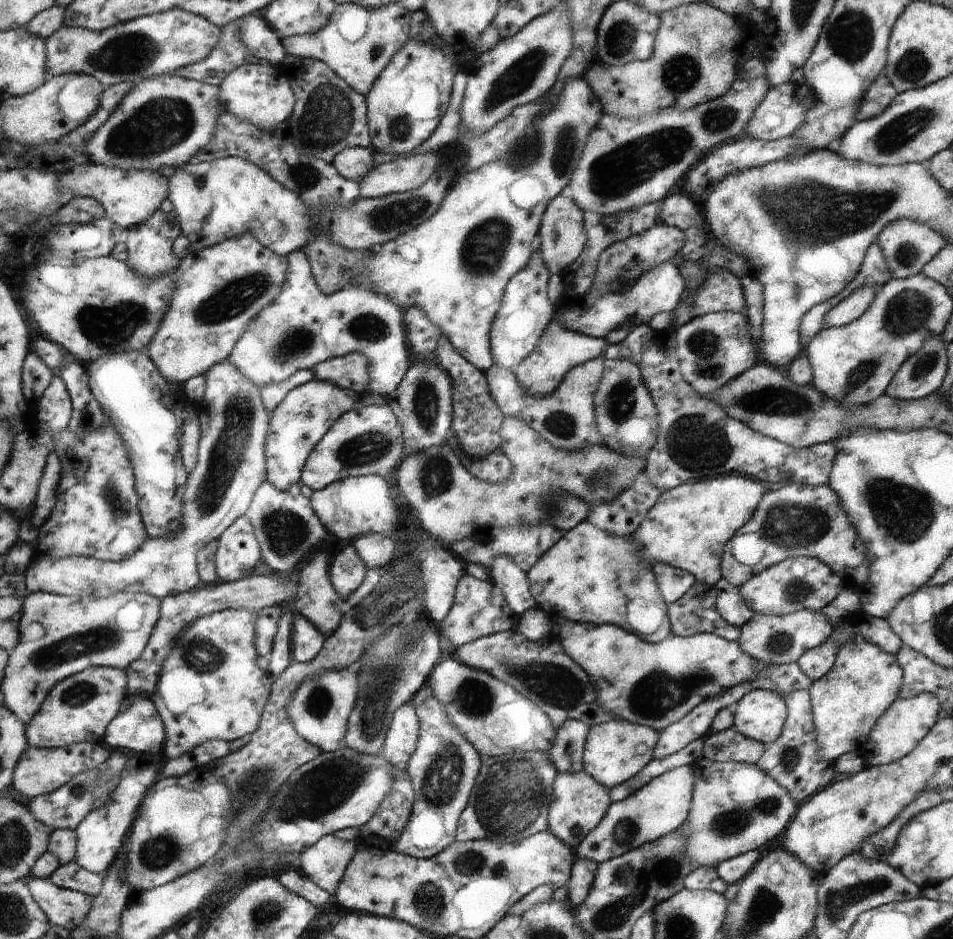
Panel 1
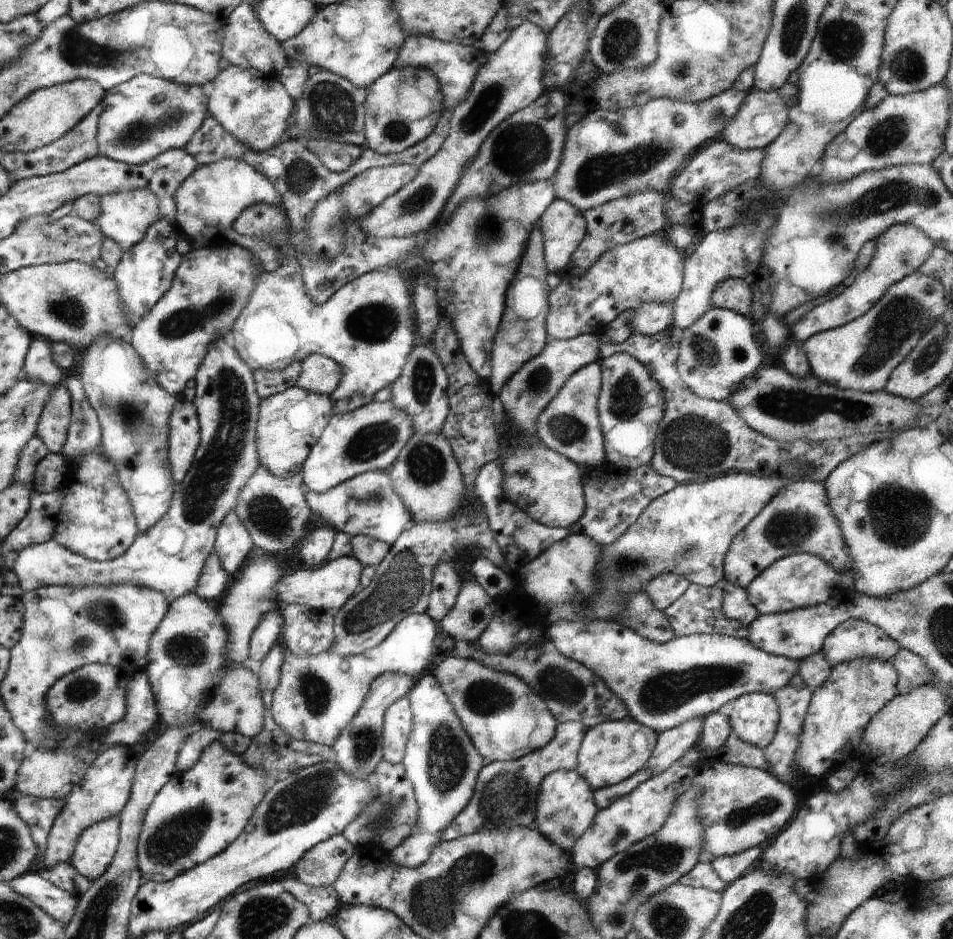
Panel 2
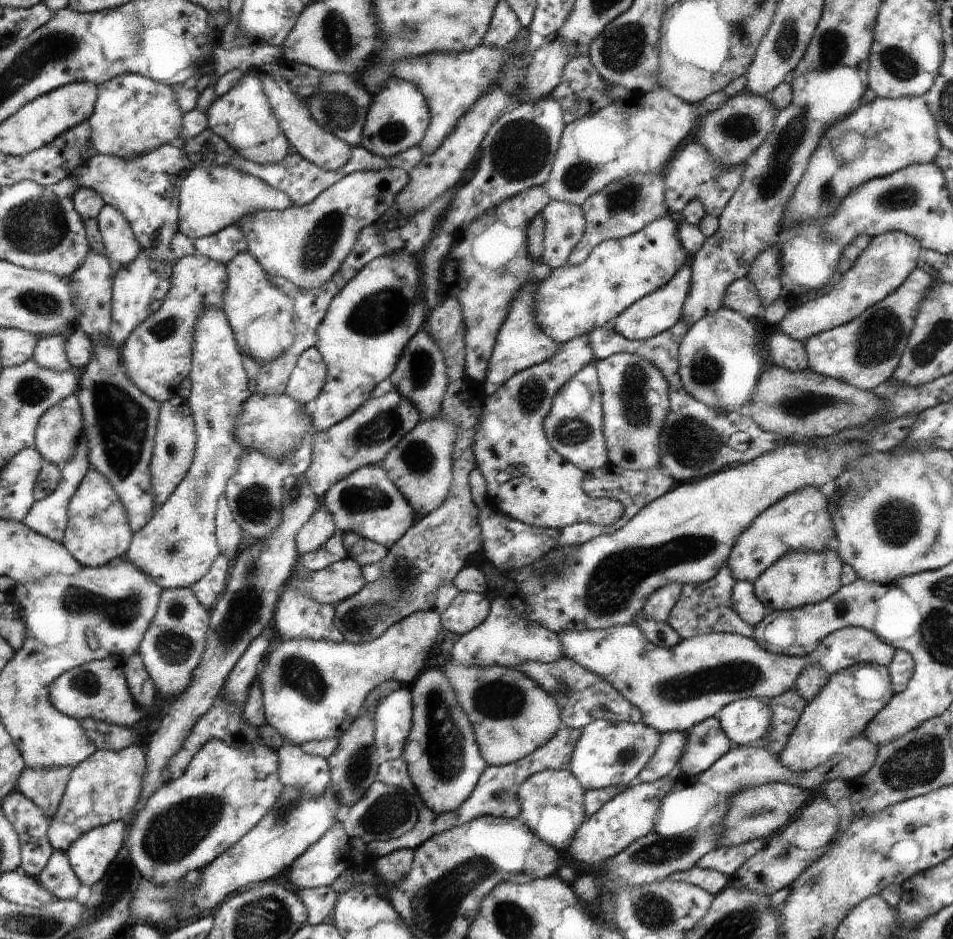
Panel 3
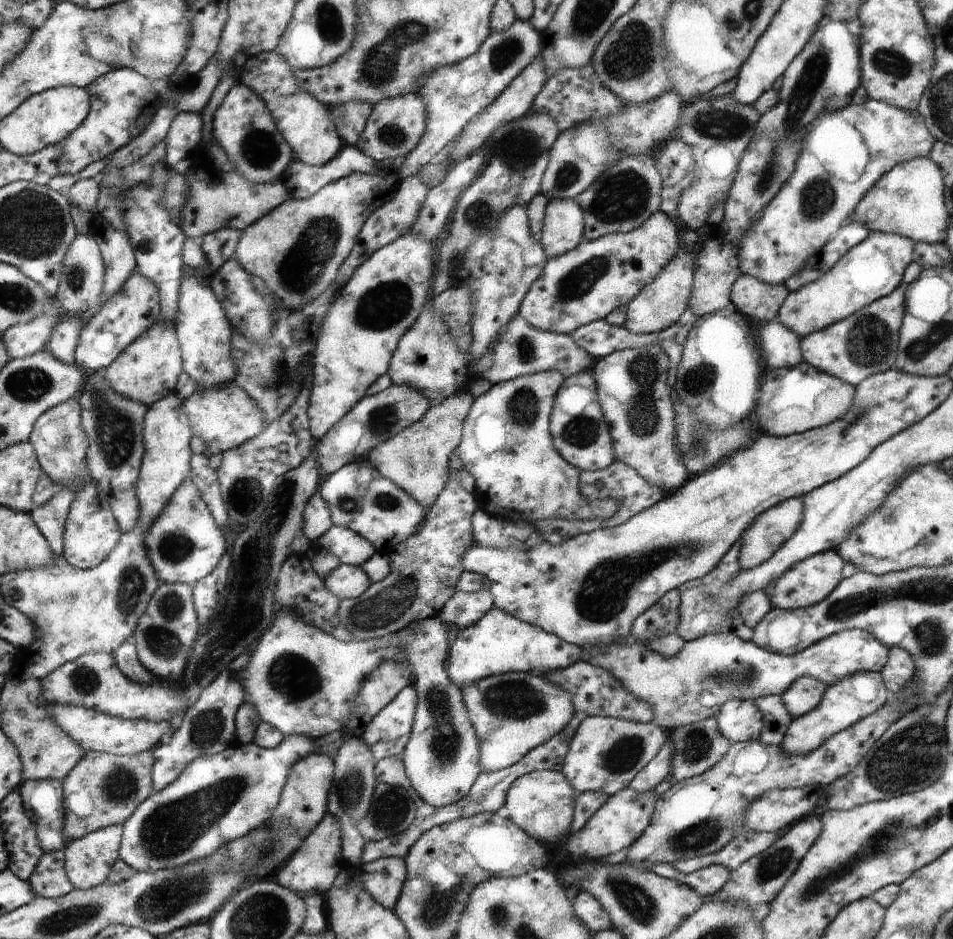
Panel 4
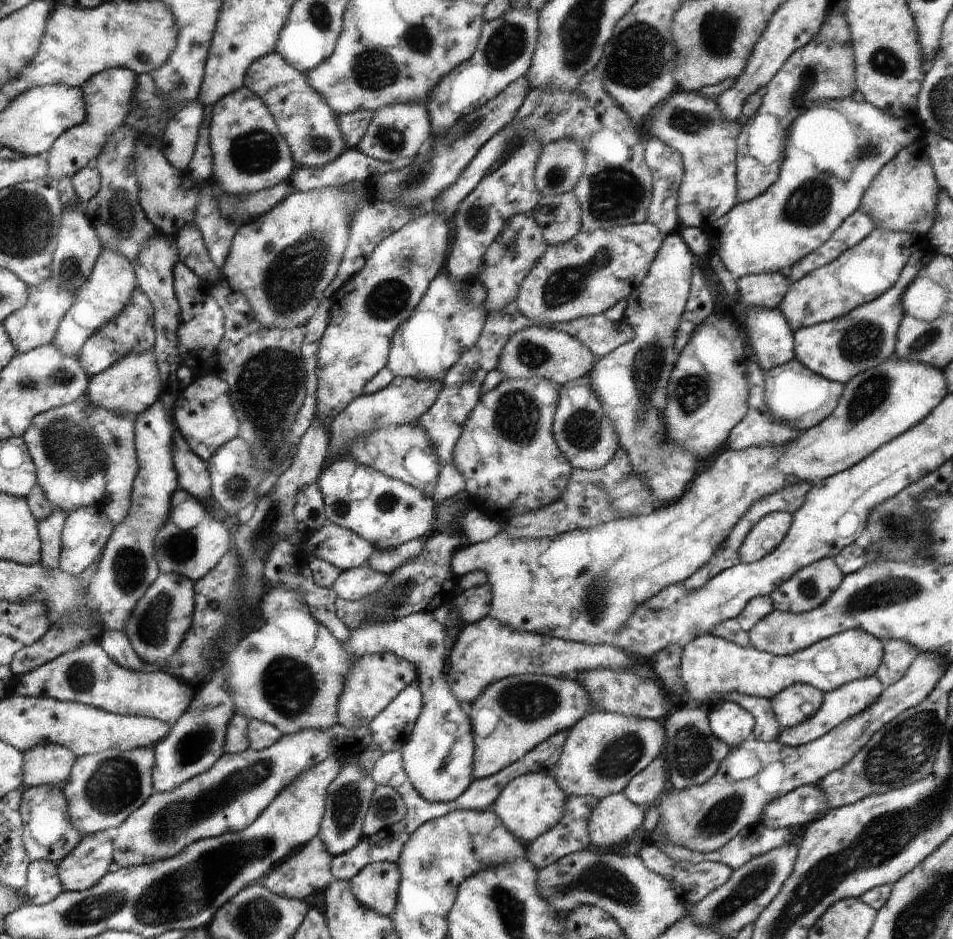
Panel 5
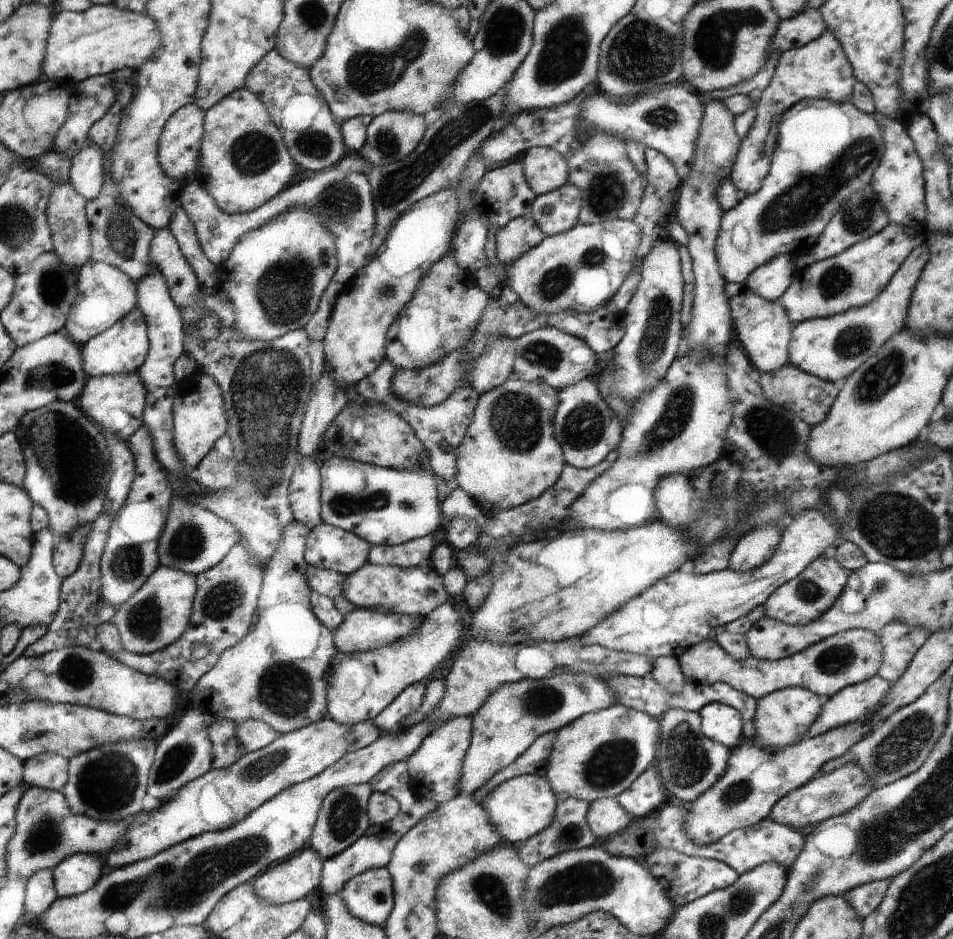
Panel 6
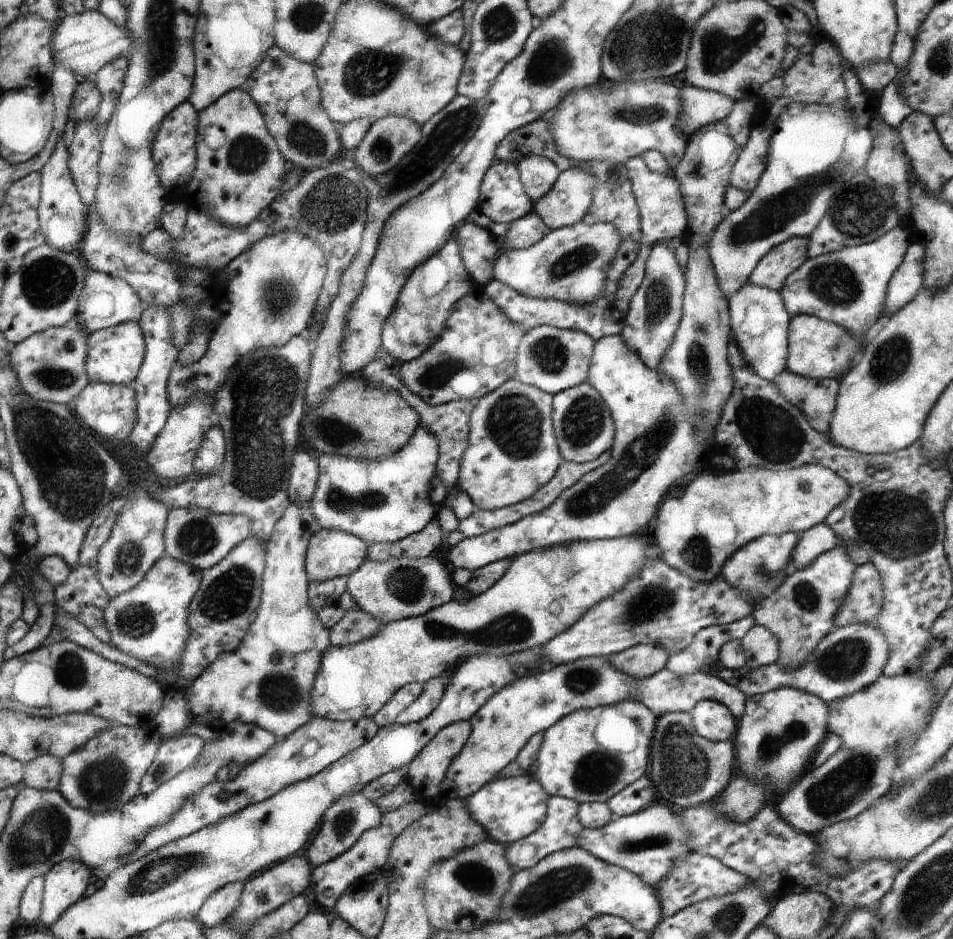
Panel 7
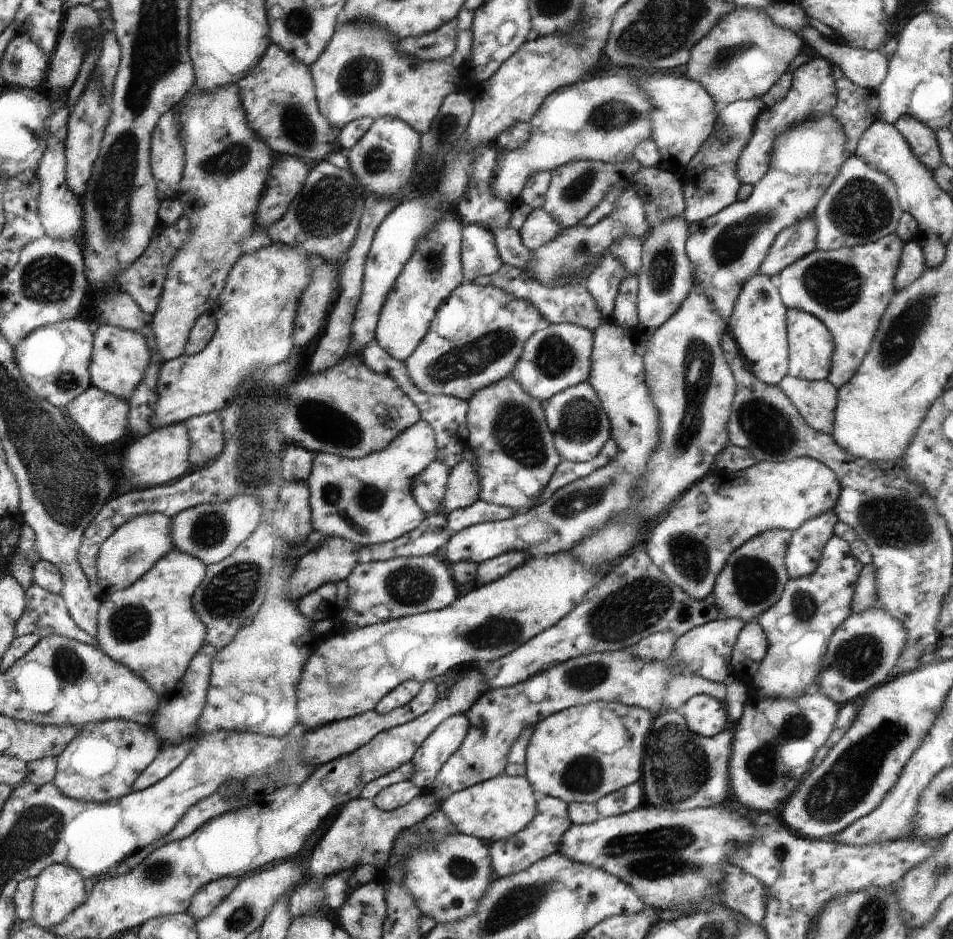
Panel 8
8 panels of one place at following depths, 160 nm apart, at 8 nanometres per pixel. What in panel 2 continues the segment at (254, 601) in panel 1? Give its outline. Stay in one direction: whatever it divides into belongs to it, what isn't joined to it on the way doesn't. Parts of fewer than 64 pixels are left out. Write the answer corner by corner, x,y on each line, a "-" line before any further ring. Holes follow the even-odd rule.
354,556
338,557
334,560
327,560
320,568
306,568
306,570
295,571
290,576
280,577
275,584
275,598
273,601
284,602
284,604
304,605
309,609
318,609
326,612
330,608
342,608
348,600
359,593
360,577
364,566

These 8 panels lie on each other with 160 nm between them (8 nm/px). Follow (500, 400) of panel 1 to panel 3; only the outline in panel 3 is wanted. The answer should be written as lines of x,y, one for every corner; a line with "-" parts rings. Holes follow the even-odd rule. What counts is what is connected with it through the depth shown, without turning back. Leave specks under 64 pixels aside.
593,364
554,395
550,412
543,422
544,434
550,446
564,460
579,467
586,474
589,470
600,470
606,465
612,465
608,460
608,446
602,438
602,426
602,388
598,380
598,368

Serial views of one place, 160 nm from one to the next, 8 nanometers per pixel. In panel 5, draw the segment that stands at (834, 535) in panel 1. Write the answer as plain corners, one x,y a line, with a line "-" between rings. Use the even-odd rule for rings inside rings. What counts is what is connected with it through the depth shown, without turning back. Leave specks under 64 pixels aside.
775,511
767,514
748,533
742,548
739,549
741,562
753,563
766,557
773,549
778,548
787,537
794,522
793,515
788,512

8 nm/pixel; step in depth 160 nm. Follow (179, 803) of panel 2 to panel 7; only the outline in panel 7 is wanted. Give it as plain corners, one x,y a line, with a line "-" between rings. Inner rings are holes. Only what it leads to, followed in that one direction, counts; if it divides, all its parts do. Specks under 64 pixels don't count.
312,716
306,725
302,725
283,740
278,739
274,748
259,760
244,766
234,778
226,782
218,781
216,778
209,785
203,786
198,793
188,797
170,821
157,826
147,834
146,840
139,846
140,850
136,850
136,854
130,854
130,860
138,860
148,852
162,848
168,842
186,838
209,824
222,822
224,818
242,812
248,805
266,801
287,786
314,777
345,754
366,745
379,730
380,726
373,717
364,717
360,721
333,721

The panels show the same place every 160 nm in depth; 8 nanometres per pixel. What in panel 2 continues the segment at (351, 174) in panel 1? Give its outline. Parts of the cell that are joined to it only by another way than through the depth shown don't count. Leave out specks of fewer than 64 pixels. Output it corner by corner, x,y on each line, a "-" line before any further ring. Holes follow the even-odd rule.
308,141
304,142
307,148
318,155
322,164
332,172
341,173
350,169
354,162
360,158
362,148
356,145
330,141

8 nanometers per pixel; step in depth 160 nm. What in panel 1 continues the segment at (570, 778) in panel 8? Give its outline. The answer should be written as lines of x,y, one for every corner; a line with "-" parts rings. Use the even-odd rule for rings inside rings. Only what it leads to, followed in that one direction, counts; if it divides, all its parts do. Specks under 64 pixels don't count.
616,718
601,725
591,726
583,752
583,771
608,789
622,785
642,772
654,760
653,750
658,742
659,733
652,727

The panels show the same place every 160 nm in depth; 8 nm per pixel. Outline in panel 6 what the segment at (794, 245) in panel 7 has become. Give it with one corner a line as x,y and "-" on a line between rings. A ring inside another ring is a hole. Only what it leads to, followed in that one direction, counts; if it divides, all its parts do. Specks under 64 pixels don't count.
795,254
779,255
772,261
760,265
745,283
752,292
769,301
779,301
787,289
797,270
794,268

